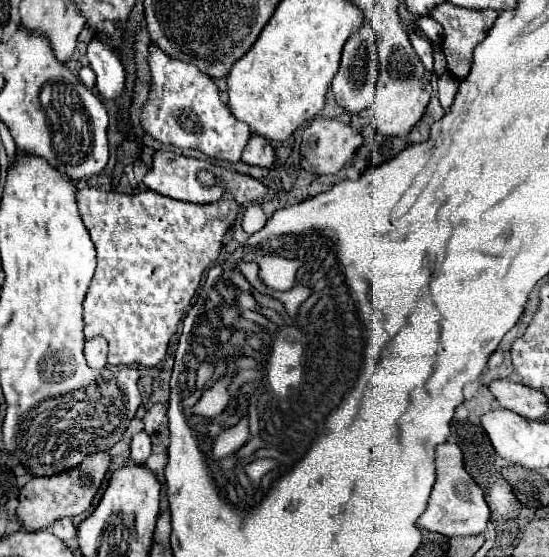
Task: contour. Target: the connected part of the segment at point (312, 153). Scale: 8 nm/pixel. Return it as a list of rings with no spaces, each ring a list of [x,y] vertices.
[[[316,117],[302,133],[302,169],[316,175],[332,175],[338,173],[344,165],[350,163],[358,147],[362,145],[362,133],[354,129],[350,123],[342,123],[332,117]]]

